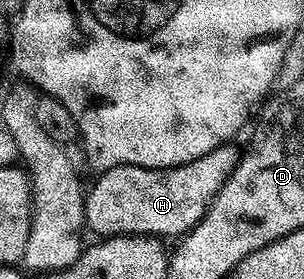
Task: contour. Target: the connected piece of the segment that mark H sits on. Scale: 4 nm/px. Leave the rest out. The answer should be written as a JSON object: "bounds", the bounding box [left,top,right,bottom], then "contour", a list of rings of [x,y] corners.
{"bounds":[85,144,239,239],"contour":[[[232,144],[220,145],[215,151],[203,155],[186,165],[170,169],[148,169],[138,165],[116,165],[104,170],[93,186],[88,186],[85,195],[85,224],[88,232],[98,233],[98,238],[123,237],[126,235],[152,235],[158,239],[180,238],[194,229],[205,218],[209,204],[217,198],[217,192],[225,186],[225,180],[233,173],[239,153]]]}

